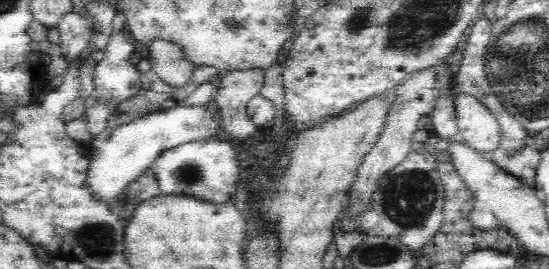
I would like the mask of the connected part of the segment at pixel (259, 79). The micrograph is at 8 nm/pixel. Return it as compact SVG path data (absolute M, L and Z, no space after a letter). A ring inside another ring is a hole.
M260 70L223 73L213 104L220 110L223 131L232 142L246 143L259 130L246 112L247 102L260 93L265 72Z

